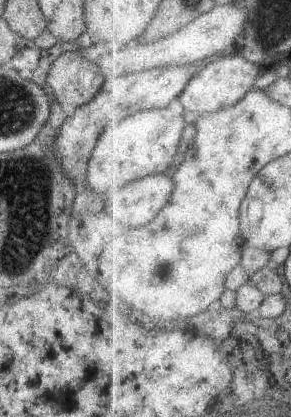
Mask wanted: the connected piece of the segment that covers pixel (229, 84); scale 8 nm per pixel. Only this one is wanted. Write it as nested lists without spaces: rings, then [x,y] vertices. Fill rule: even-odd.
[[[245,54],[231,57],[217,57],[209,60],[201,71],[191,78],[187,89],[181,95],[182,102],[196,115],[221,111],[237,105],[251,90],[255,89],[263,75],[263,65],[250,60]]]

